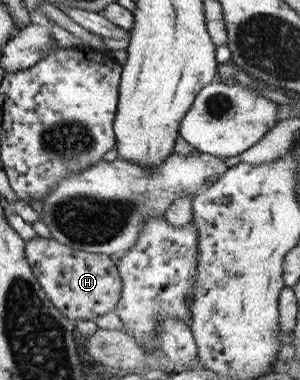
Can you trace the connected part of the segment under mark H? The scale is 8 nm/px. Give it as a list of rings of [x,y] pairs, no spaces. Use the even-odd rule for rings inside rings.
[[[39,236],[25,241],[23,253],[46,298],[60,314],[63,314],[70,321],[93,321],[97,316],[112,311],[118,302],[121,293],[121,278],[116,264],[112,262],[108,255],[74,250],[52,238]]]

